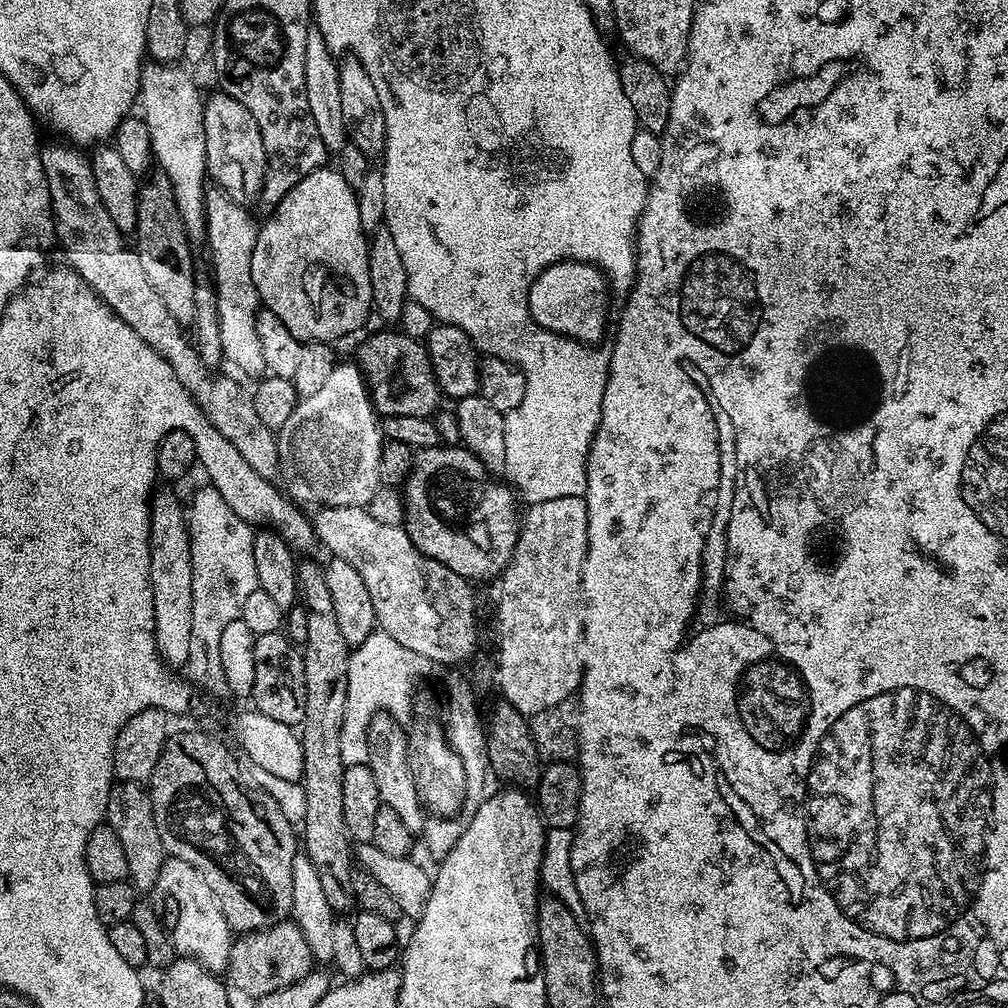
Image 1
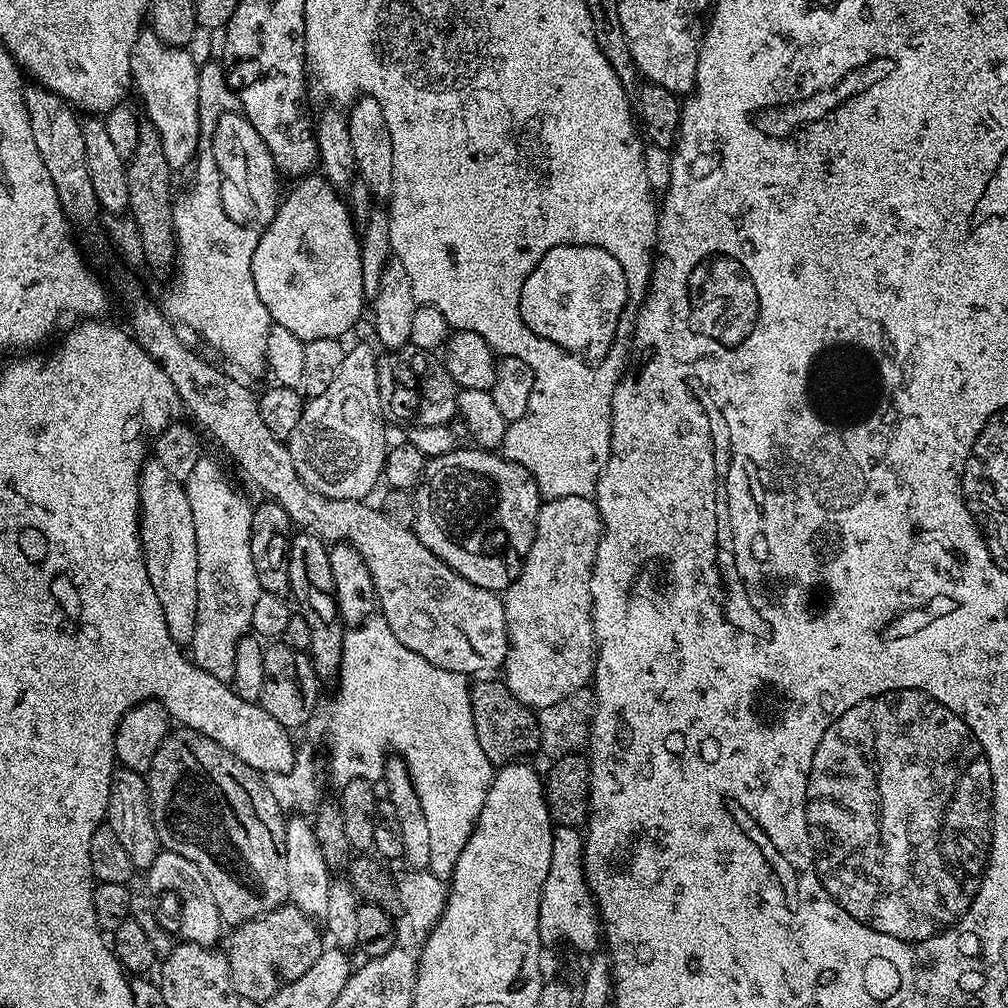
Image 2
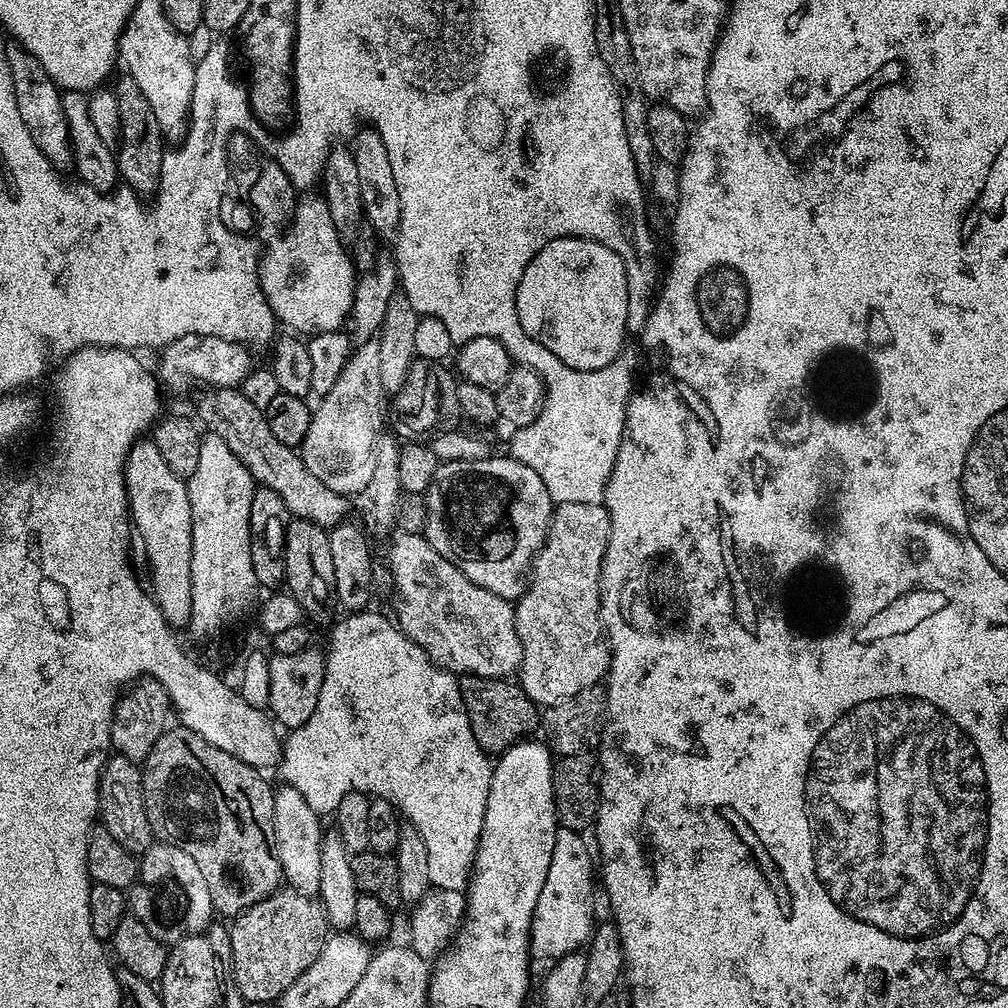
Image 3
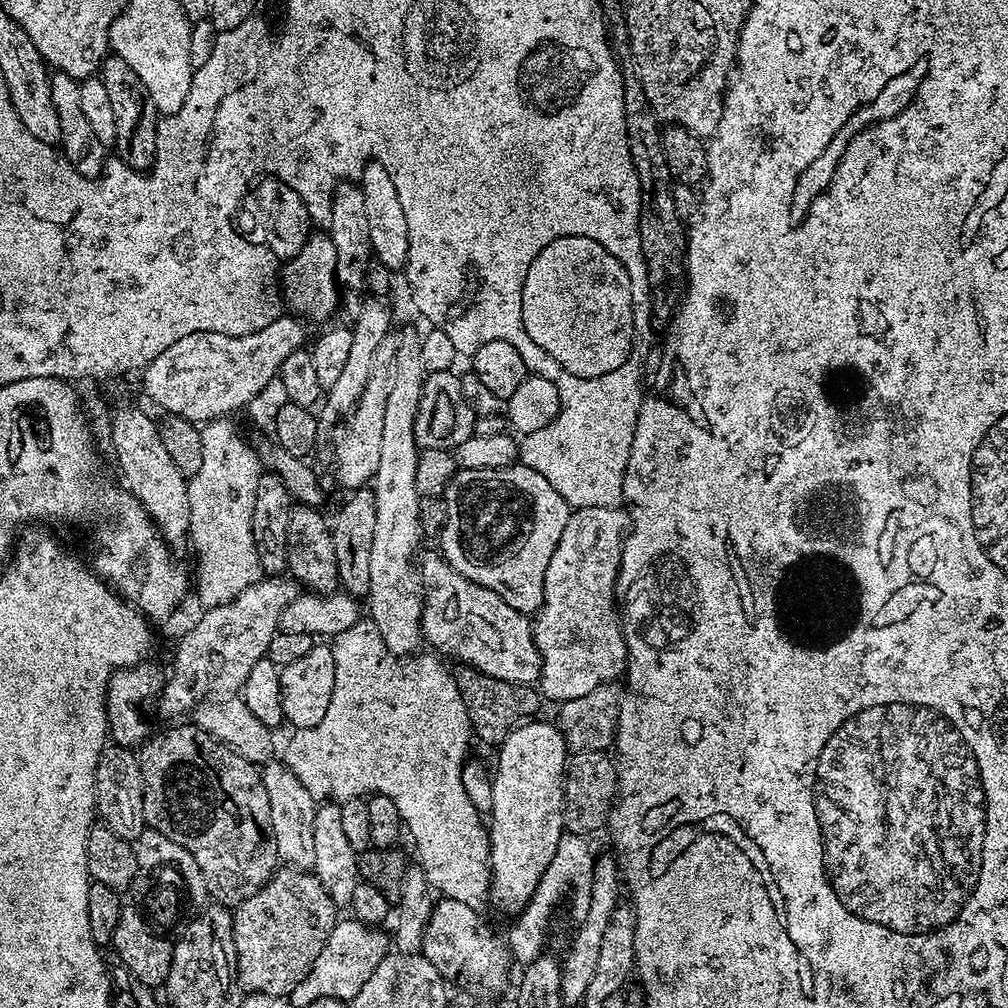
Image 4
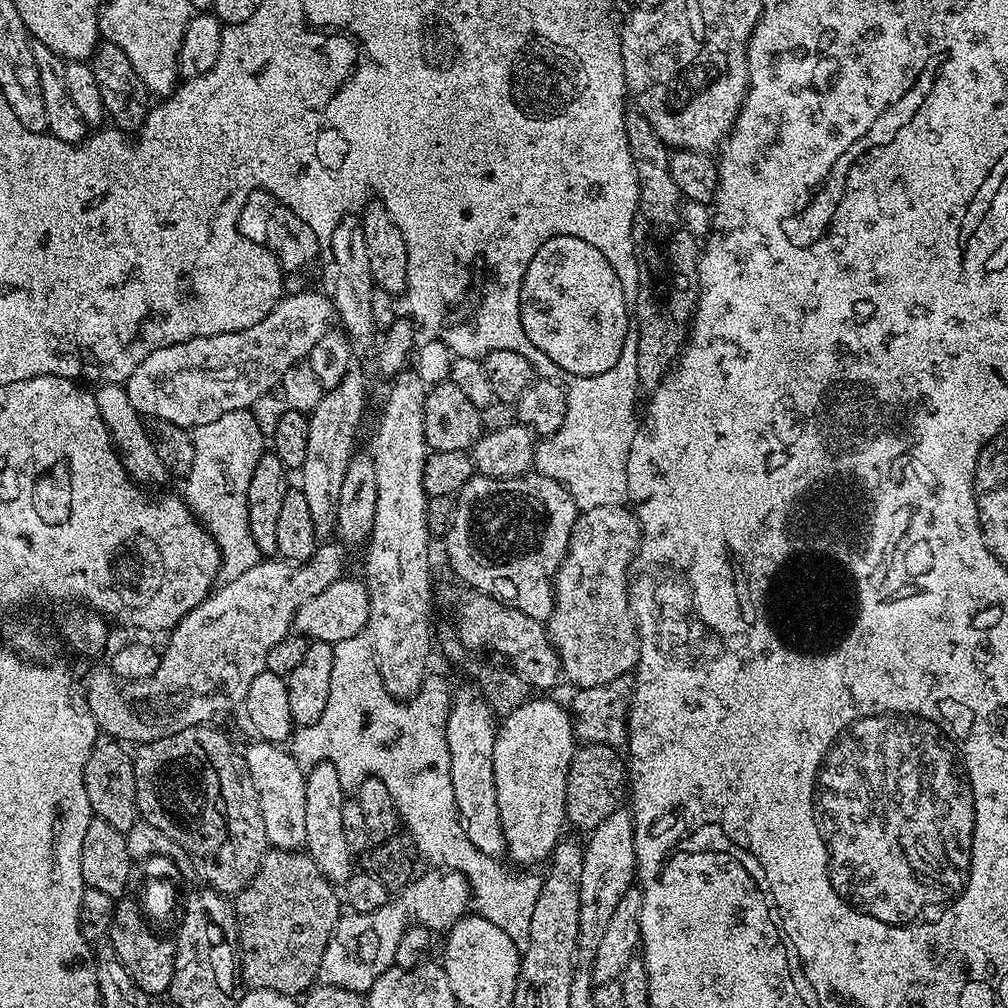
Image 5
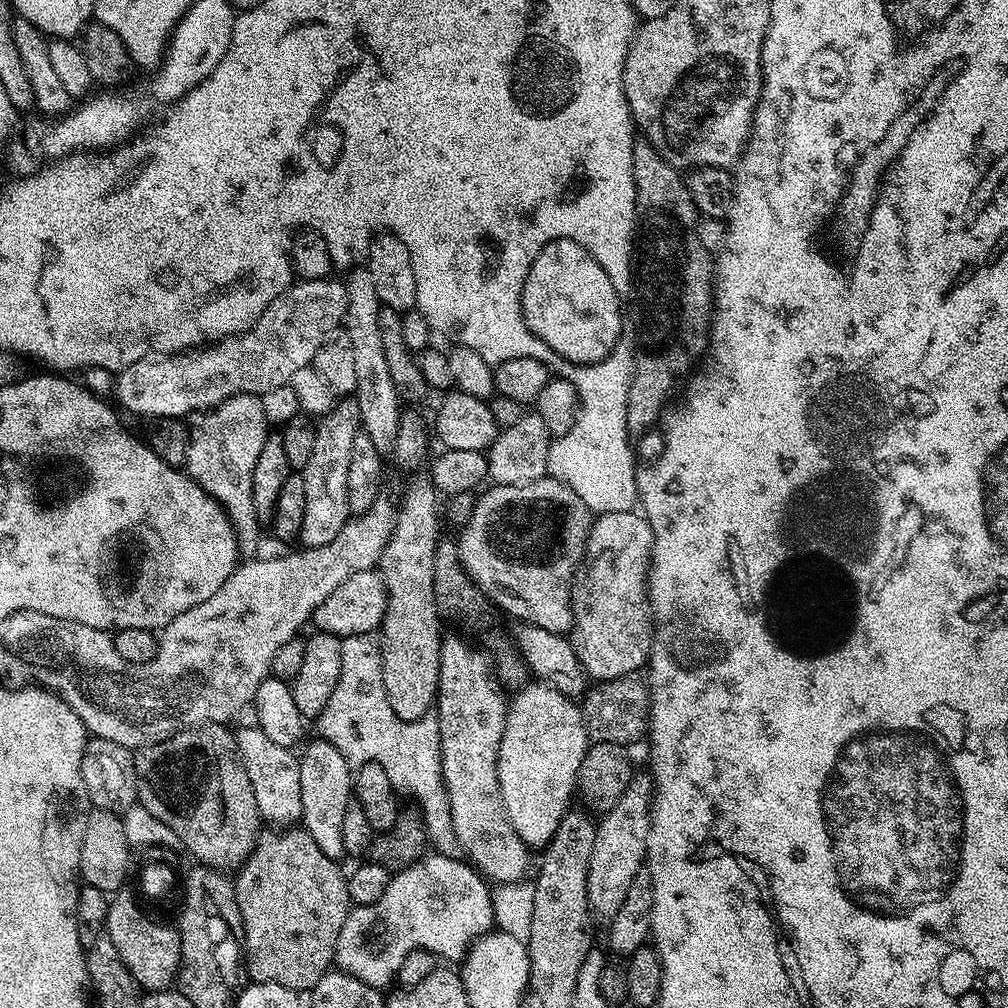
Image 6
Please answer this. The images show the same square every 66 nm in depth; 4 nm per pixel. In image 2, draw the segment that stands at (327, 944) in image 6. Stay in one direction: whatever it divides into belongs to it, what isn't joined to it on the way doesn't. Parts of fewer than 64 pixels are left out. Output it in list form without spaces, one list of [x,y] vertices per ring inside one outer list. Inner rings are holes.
[[[291,902],[280,908],[260,916],[257,920],[247,920],[239,925],[236,932],[228,940],[226,955],[230,966],[230,978],[234,982],[234,990],[241,1001],[259,1002],[270,998],[277,990],[282,990],[286,982],[294,982],[294,978],[302,978],[314,962],[324,952],[325,941],[320,941],[321,929],[316,929],[317,921],[313,917],[302,914]]]

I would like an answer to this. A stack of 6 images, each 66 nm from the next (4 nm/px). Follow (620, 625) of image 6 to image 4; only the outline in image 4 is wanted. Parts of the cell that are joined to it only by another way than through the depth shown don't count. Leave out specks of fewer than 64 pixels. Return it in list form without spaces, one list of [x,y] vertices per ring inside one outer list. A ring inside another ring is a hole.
[[[590,506],[589,508],[578,508],[568,513],[566,528],[562,530],[562,536],[558,538],[558,544],[554,546],[554,554],[550,557],[550,564],[546,566],[546,576],[544,578],[544,597],[540,603],[540,608],[534,613],[532,620],[532,634],[534,642],[540,651],[540,677],[538,688],[543,699],[563,702],[570,698],[582,698],[582,694],[590,694],[594,686],[613,683],[616,675],[625,671],[628,662],[628,647],[624,641],[624,632],[620,628],[620,618],[618,615],[618,605],[616,603],[616,575],[620,572],[620,551],[624,548],[624,537],[626,535],[626,516],[623,511],[619,512],[619,507],[613,506]]]

